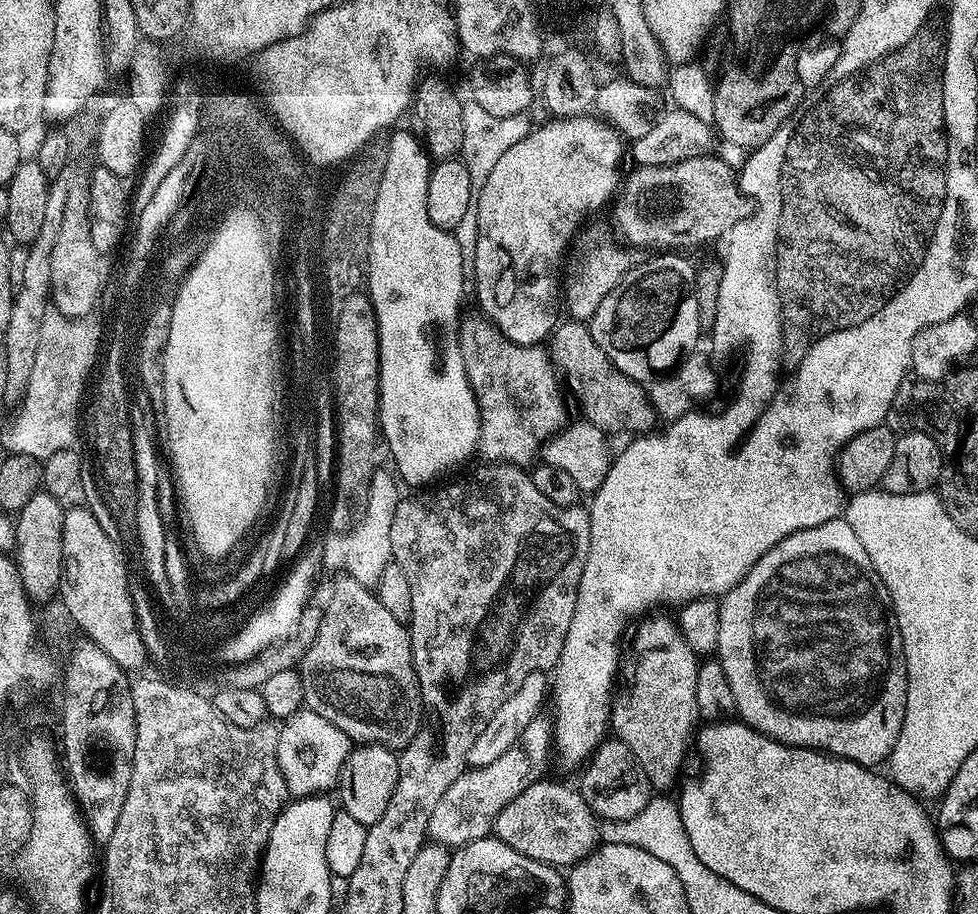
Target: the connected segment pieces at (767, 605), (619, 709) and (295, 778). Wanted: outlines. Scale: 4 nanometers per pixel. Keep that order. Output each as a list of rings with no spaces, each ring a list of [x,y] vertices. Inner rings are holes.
[[[843,518],[822,522],[822,526],[807,528],[782,538],[782,542],[778,542],[778,546],[774,546],[769,552],[762,554],[760,561],[745,574],[745,578],[750,578],[751,574],[758,580],[768,576],[768,580],[764,580],[764,584],[760,584],[760,592],[756,592],[756,604],[752,604],[752,610],[738,608],[738,596],[740,596],[738,585],[724,593],[720,600],[720,620],[752,618],[752,656],[750,656],[748,640],[726,640],[724,628],[740,628],[740,626],[726,626],[722,621],[718,622],[718,646],[715,655],[722,662],[722,670],[726,670],[726,678],[729,679],[734,693],[735,715],[743,723],[749,724],[763,736],[769,736],[772,740],[788,744],[791,748],[814,748],[817,752],[827,752],[829,756],[840,756],[844,760],[852,760],[855,764],[876,766],[879,760],[887,761],[891,757],[894,742],[902,730],[902,718],[906,718],[906,666],[904,665],[904,654],[897,647],[892,654],[889,688],[883,692],[878,706],[872,704],[872,696],[876,696],[876,688],[880,688],[880,680],[884,680],[884,672],[888,672],[888,652],[884,652],[884,612],[880,612],[880,600],[876,600],[876,581],[879,576],[869,560],[870,554],[866,554],[862,542],[858,542],[858,534],[854,534],[854,530],[850,530],[850,526]]]
[[[652,616],[637,626],[632,652],[636,655],[632,681],[628,693],[617,695],[611,703],[610,728],[615,739],[630,746],[653,789],[668,790],[681,779],[680,767],[697,727],[694,686],[698,682],[698,653],[680,633],[679,623],[664,616]]]
[[[307,706],[295,712],[290,719],[279,725],[278,766],[282,770],[282,778],[286,782],[289,793],[293,797],[319,796],[327,793],[327,788],[337,787],[340,771],[346,758],[352,752],[353,741],[334,722],[326,722],[322,714],[314,714]]]

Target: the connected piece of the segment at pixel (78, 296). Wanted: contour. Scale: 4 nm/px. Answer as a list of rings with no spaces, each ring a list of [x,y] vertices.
[[[73,183],[63,209],[63,221],[58,238],[55,239],[54,252],[50,265],[51,307],[63,308],[77,318],[87,318],[97,311],[104,291],[106,271],[105,257],[94,246],[94,238],[90,238],[90,194],[87,183]]]

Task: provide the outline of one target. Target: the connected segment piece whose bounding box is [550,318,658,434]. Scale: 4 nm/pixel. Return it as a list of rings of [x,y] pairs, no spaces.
[[[571,318],[557,323],[551,337],[550,360],[555,371],[568,383],[574,399],[580,403],[583,419],[589,420],[598,430],[606,434],[612,432],[632,432],[628,434],[647,434],[653,431],[658,417],[652,411],[652,404],[648,401],[646,388],[641,381],[632,380],[594,342],[591,327],[585,321]]]

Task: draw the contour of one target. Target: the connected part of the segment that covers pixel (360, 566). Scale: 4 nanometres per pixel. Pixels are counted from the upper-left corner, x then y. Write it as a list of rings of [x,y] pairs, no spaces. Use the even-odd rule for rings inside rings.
[[[381,466],[377,470],[375,483],[372,485],[368,507],[364,515],[348,531],[333,531],[325,538],[324,544],[322,543],[322,564],[325,569],[333,568],[333,573],[348,575],[357,580],[359,584],[367,584],[369,586],[375,586],[382,574],[382,570],[388,564],[393,563],[392,547],[390,546],[390,522],[394,522],[394,510],[398,510],[398,502],[402,498],[402,491],[400,492],[402,484],[391,471],[388,473],[386,469],[387,467]]]

